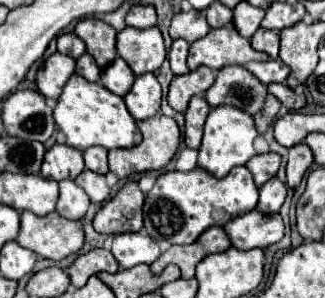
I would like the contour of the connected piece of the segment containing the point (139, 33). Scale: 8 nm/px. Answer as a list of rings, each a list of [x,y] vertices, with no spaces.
[[[124,27],[118,33],[116,49],[118,55],[130,65],[134,75],[156,71],[166,59],[164,39],[158,27],[148,27],[148,29]]]

